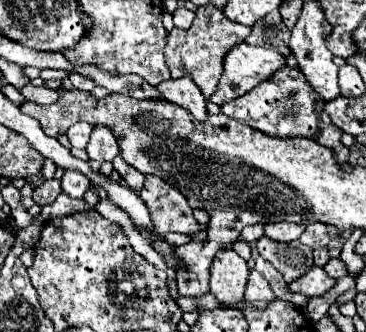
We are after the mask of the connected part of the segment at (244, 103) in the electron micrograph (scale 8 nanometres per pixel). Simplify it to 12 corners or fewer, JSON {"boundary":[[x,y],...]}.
{"boundary":[[282,68],[226,114],[276,138],[304,136],[348,162],[342,130],[300,70]]}

